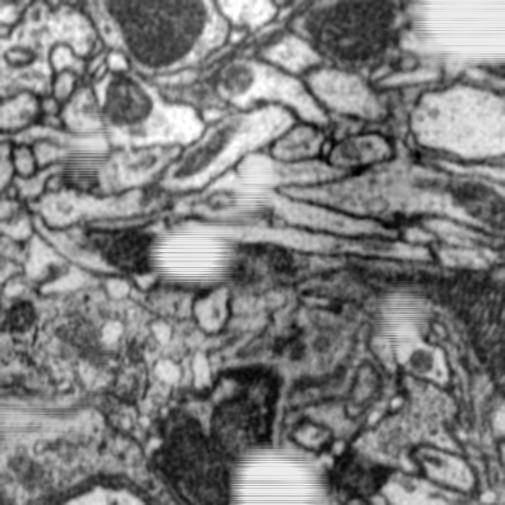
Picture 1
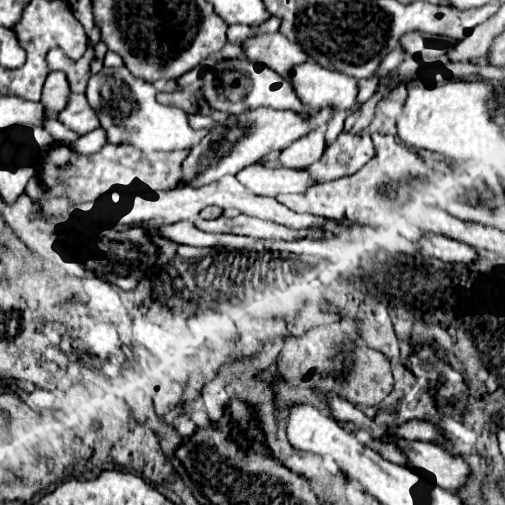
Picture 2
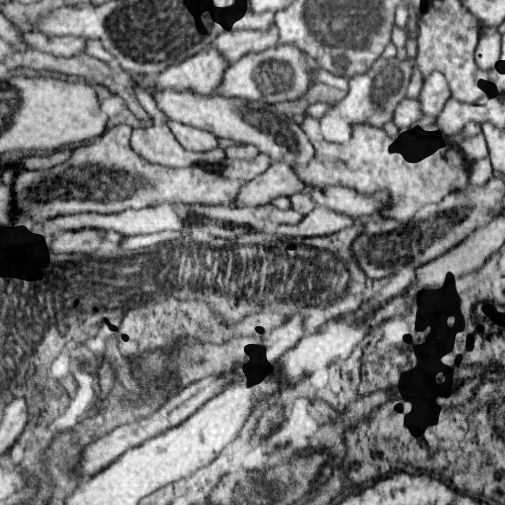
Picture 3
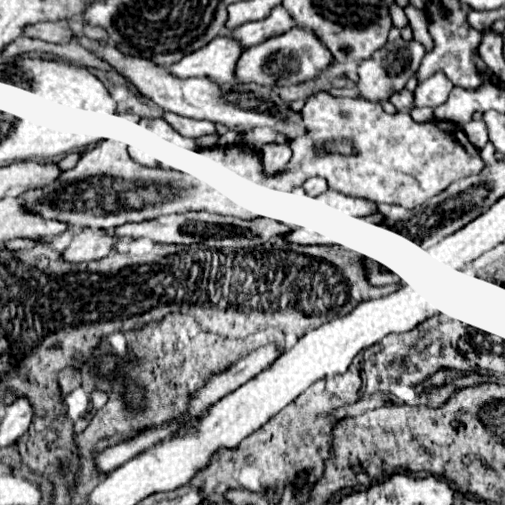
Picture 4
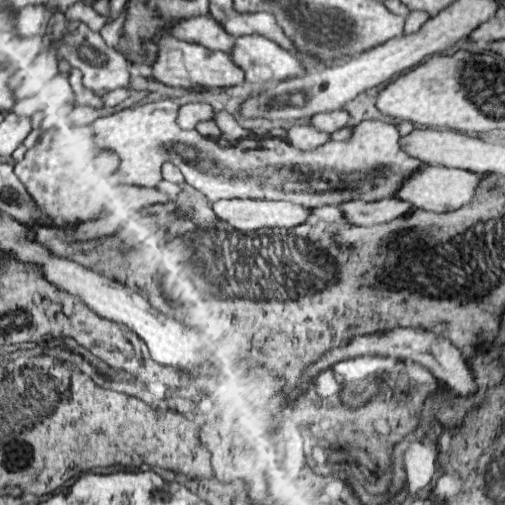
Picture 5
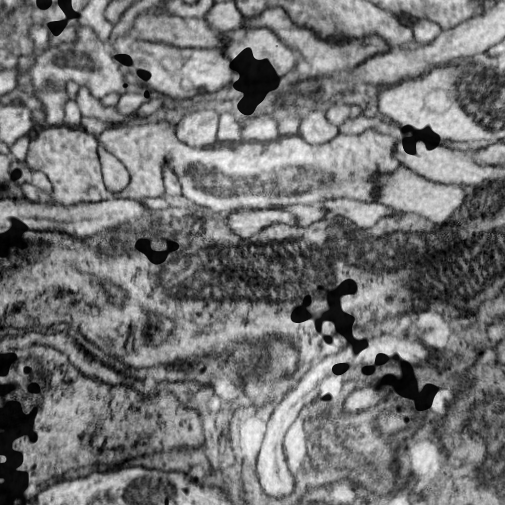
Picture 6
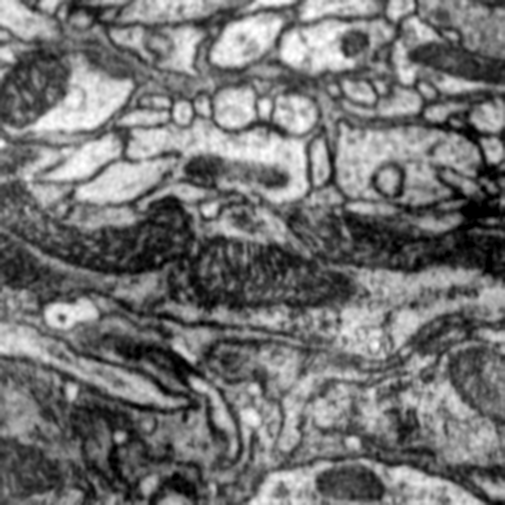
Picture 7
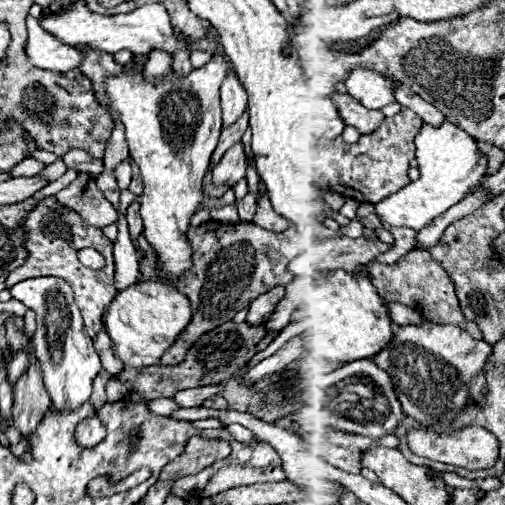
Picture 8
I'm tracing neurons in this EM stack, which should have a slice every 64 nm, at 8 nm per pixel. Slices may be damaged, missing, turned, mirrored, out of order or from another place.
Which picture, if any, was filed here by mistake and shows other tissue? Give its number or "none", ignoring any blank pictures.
8

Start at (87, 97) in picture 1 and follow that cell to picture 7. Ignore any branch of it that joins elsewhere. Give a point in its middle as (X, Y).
(360, 92)

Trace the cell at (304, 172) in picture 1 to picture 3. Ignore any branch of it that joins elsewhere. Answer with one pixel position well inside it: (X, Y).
(247, 170)

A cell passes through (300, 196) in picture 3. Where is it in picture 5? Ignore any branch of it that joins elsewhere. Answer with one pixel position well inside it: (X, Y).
(172, 174)

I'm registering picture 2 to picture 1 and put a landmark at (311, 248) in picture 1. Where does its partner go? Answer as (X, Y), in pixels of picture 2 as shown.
(312, 258)

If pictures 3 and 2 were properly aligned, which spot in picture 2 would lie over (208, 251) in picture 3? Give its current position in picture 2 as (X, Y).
(297, 260)

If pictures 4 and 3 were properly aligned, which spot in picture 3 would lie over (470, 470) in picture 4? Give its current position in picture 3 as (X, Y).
(471, 467)

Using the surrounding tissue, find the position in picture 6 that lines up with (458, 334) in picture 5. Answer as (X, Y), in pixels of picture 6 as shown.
(449, 341)

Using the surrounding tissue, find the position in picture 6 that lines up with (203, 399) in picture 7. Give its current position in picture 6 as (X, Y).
(297, 404)

